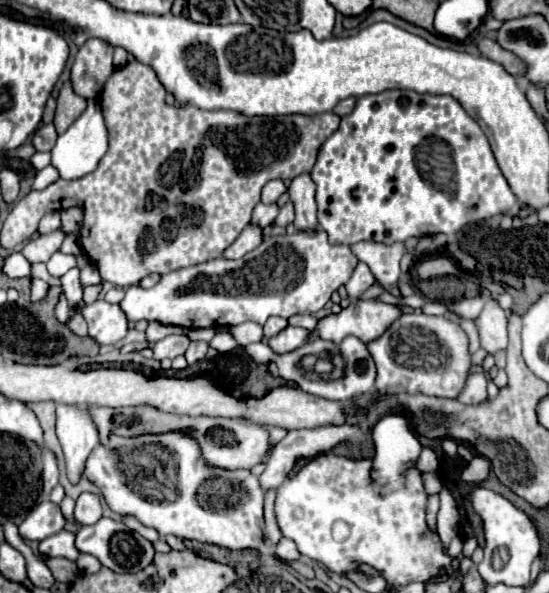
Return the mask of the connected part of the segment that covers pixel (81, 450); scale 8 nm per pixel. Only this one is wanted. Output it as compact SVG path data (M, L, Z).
M58 405L56 435L64 451L68 477L76 483L82 477L86 457L98 445L98 427L86 409L78 405Z

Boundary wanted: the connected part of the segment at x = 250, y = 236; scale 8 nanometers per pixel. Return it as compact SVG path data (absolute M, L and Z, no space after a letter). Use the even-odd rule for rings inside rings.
M248 225L244 231L238 235L238 239L224 251L226 259L240 259L246 253L254 251L262 243L262 229L258 225Z

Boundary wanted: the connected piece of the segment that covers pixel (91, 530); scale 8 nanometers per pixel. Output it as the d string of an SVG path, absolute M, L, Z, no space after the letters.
M102 517L94 525L82 525L80 531L76 533L76 549L80 553L94 555L104 567L112 569L114 573L138 573L154 557L152 543L148 539L144 539L136 531L126 529L126 525L122 521L114 521L114 519L108 519L108 517Z

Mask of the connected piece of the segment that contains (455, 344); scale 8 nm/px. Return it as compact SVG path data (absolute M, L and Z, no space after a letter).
M406 313L392 323L392 327L380 339L376 339L376 343L368 343L368 351L378 369L378 391L402 387L408 393L458 399L472 369L468 337L464 329L448 317Z

